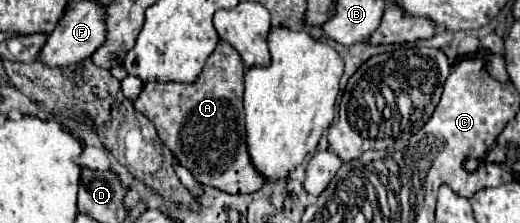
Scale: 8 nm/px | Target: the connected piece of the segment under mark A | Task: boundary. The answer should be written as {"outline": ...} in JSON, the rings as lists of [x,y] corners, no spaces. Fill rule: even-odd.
{"outline":[[[219,40],[197,82],[147,82],[133,100],[135,110],[155,124],[161,142],[173,152],[181,166],[185,166],[201,184],[227,194],[251,194],[265,182],[255,172],[247,154],[243,74],[245,66],[237,50]]]}

